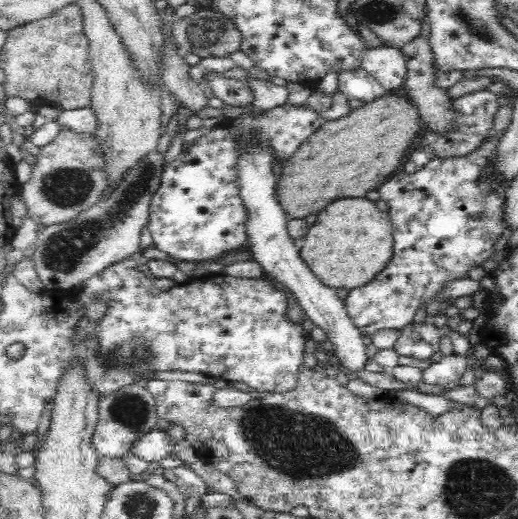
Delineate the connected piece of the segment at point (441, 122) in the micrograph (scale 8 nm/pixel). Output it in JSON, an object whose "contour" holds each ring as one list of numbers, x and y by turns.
{"contour":[[418,35,416,38,412,38,410,42,406,42,402,46,401,51,406,57,406,78,404,78,404,84,402,84,404,96,416,107,421,122,426,127,432,127,434,131,438,132,444,130,444,127,450,127,450,102,452,98,447,96,447,89,438,88,434,85,434,78,437,76,434,73,434,65,432,65,432,62,434,62,434,53,432,52,429,40]]}

